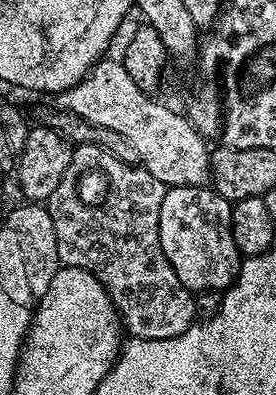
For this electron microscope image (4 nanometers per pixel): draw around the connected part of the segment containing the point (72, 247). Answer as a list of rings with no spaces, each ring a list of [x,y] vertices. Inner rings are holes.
[[[78,144],[73,147],[70,163],[60,184],[56,184],[56,192],[52,192],[52,196],[44,203],[55,228],[61,265],[93,272],[96,280],[100,280],[100,284],[108,292],[125,333],[131,338],[168,340],[172,336],[180,336],[196,322],[195,295],[184,288],[184,284],[180,284],[180,276],[172,272],[168,256],[164,256],[164,248],[160,248],[160,204],[164,204],[167,189],[163,182],[156,180],[156,176],[152,176],[152,172],[148,172],[140,164],[122,162],[101,146]],[[89,170],[99,170],[110,185],[106,190],[106,199],[99,206],[90,207],[78,195],[78,177]]]

